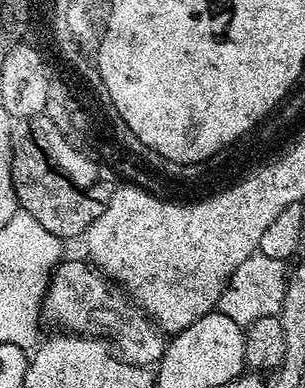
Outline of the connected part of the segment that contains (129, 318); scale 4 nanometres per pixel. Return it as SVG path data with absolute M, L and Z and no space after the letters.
M66 258L54 269L50 285L40 302L43 319L62 327L59 329L67 333L93 336L109 342L113 351L130 364L157 365L168 343L162 329L147 319L142 309L124 294L115 281L82 260Z

